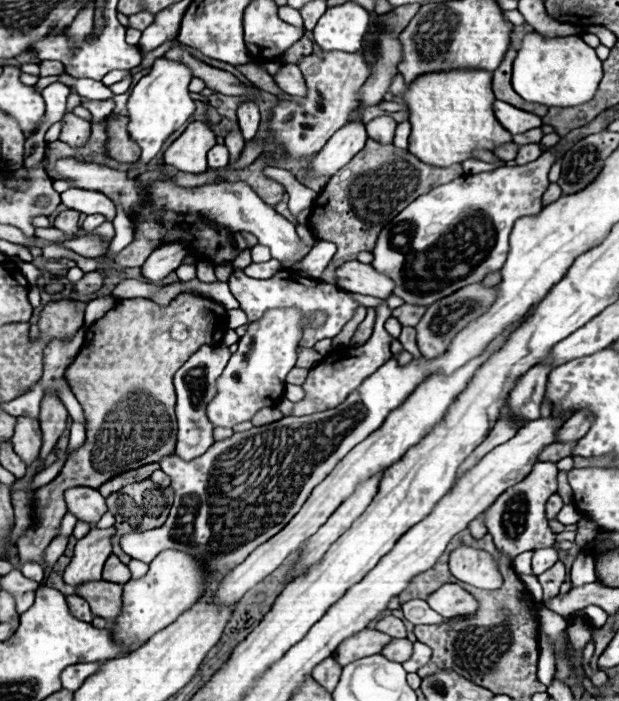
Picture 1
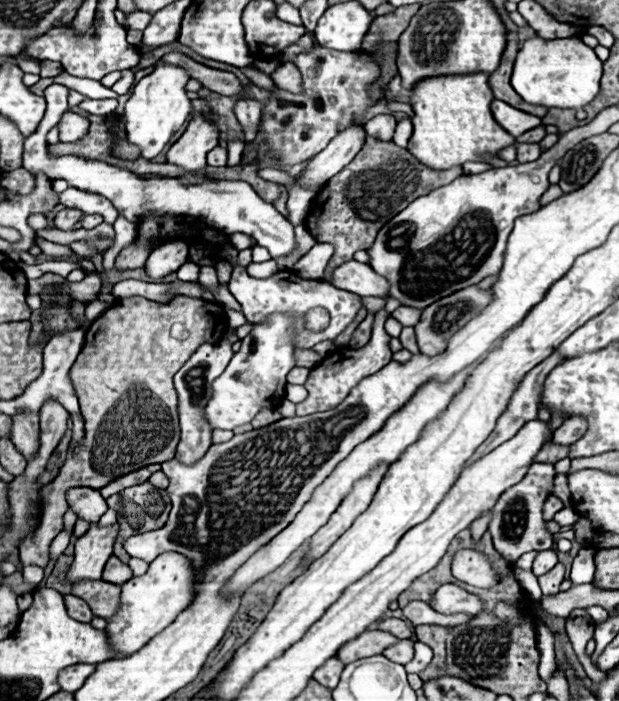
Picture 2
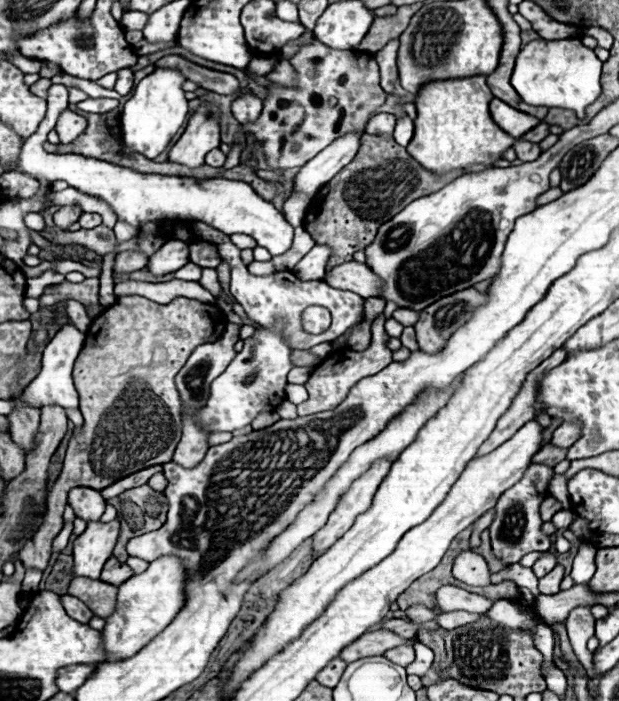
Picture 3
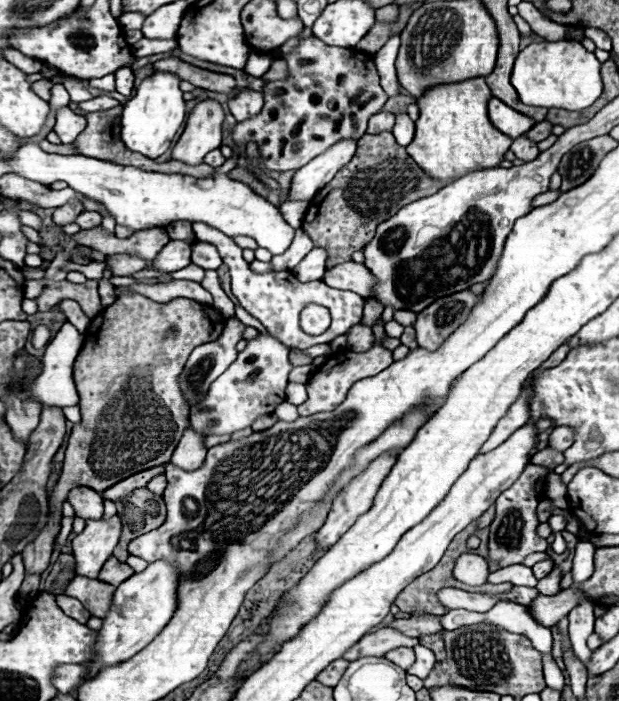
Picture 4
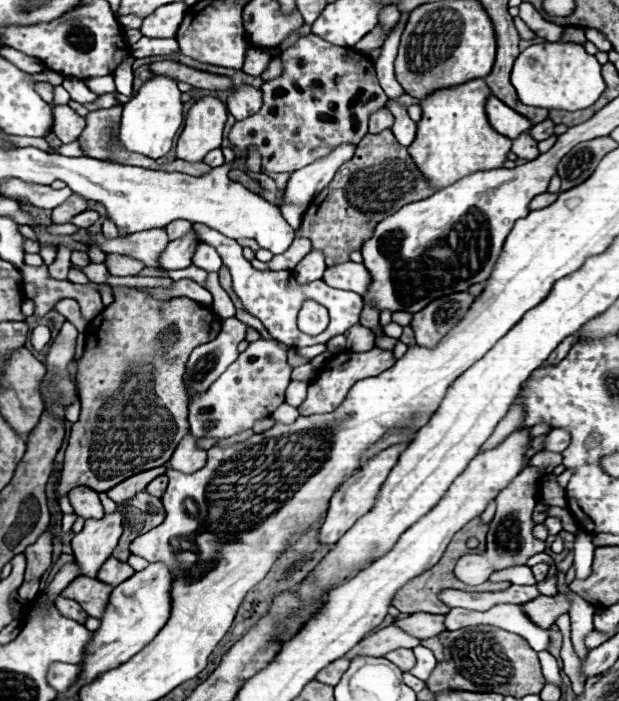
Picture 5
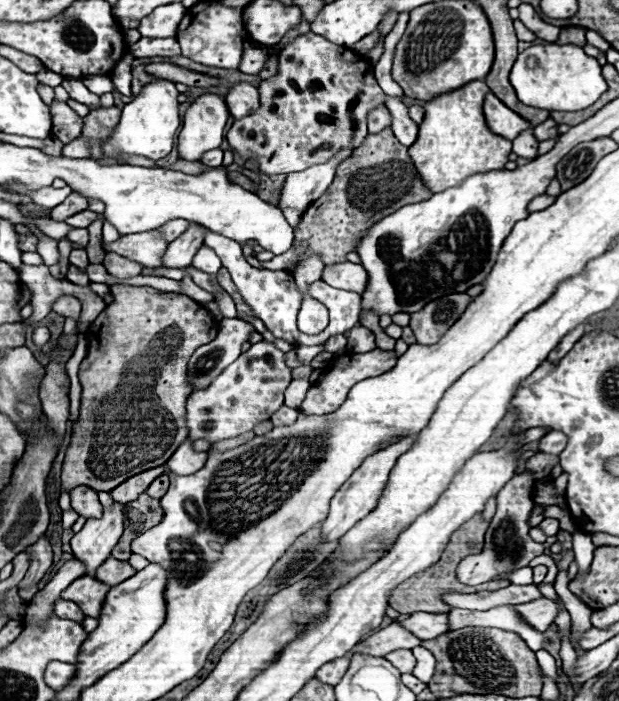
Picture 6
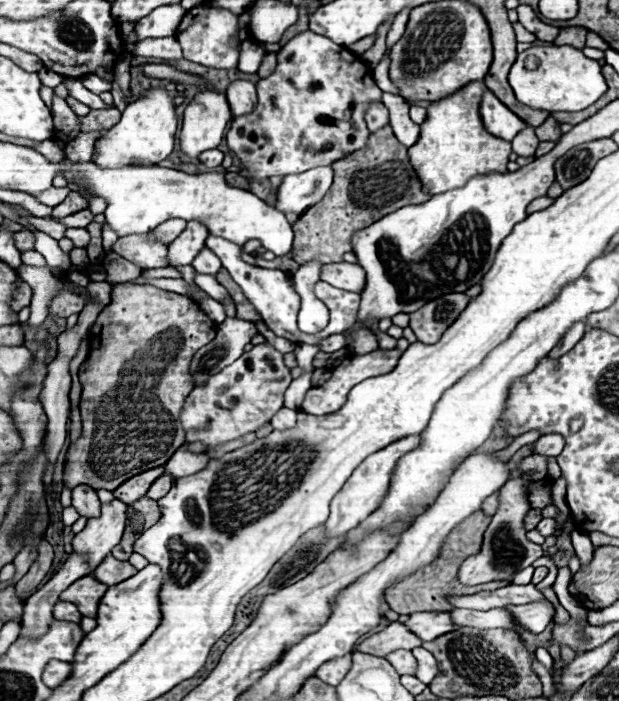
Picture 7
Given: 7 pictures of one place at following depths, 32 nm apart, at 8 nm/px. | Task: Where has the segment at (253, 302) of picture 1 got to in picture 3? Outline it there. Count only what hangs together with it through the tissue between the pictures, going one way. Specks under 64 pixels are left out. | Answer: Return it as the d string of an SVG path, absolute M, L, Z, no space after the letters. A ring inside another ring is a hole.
M196 222L194 224L194 234L198 234L198 238L202 238L204 242L214 242L218 246L218 252L222 256L224 262L230 264L232 268L232 282L230 282L230 294L242 304L246 316L254 322L260 322L262 326L272 326L276 318L284 318L286 320L286 340L292 348L298 348L298 350L308 350L320 342L332 342L336 340L340 334L344 334L352 324L358 322L360 318L360 312L362 312L362 304L364 304L364 298L358 296L358 294L350 294L348 290L338 290L338 288L332 288L332 286L326 286L326 282L322 280L308 280L308 282L302 282L298 280L292 272L276 272L276 274L270 274L270 276L252 276L246 268L246 264L242 264L240 260L240 250L230 242L230 238L202 222ZM308 306L324 306L330 310L332 314L332 324L326 332L322 334L306 334L302 330L302 312L308 308Z

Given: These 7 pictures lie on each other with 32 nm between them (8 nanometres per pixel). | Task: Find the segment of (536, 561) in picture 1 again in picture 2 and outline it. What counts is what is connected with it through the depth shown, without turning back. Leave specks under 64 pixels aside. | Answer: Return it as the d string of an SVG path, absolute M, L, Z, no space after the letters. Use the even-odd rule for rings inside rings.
M548 548L548 550L540 550L540 552L536 554L536 558L534 558L532 572L534 572L536 576L542 576L542 574L546 574L548 570L552 570L556 562L558 562L556 550L552 550L552 548Z

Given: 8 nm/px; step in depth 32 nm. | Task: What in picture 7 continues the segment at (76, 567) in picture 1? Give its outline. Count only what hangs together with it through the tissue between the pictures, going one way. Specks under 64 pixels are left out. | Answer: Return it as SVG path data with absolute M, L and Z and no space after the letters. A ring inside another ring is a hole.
M114 500L102 506L100 518L88 518L82 532L78 532L72 540L72 548L76 554L84 556L90 570L110 554L110 550L122 540L126 528L126 504Z

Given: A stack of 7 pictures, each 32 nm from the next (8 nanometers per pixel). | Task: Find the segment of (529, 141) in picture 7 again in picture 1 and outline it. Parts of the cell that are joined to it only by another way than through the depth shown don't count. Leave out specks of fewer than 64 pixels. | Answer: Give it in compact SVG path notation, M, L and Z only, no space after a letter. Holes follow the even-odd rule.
M524 144L524 146L520 146L514 162L516 164L528 164L528 162L534 162L540 154L542 154L542 150L540 150L538 144Z

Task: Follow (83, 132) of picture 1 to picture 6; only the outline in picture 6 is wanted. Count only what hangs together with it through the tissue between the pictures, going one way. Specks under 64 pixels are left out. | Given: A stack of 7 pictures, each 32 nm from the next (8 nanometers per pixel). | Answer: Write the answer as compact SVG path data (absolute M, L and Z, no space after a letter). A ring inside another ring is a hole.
M54 102L50 108L52 108L52 116L54 116L52 134L58 136L64 144L76 140L82 134L84 120L64 102Z

